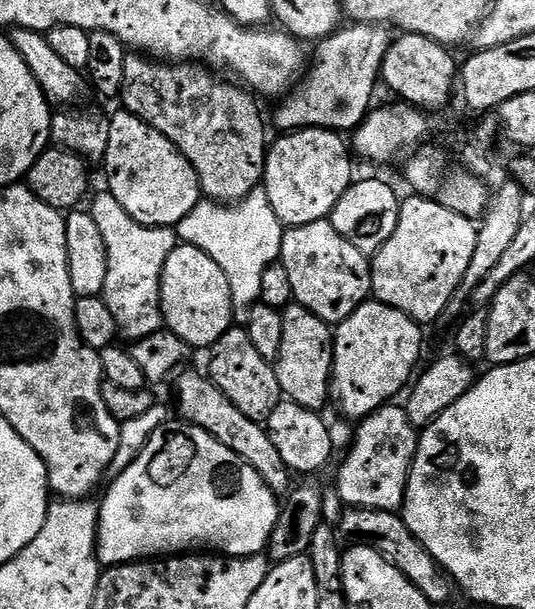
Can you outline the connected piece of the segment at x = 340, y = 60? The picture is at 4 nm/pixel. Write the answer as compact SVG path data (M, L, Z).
M347 24L328 37L317 42L318 49L312 53L312 64L305 70L304 79L299 80L285 97L277 102L278 110L274 113L274 121L282 131L300 129L333 129L335 131L353 131L361 125L366 114L372 108L370 100L374 97L374 88L379 88L379 77L382 71L382 60L395 39L389 28L381 25Z

